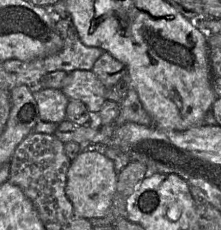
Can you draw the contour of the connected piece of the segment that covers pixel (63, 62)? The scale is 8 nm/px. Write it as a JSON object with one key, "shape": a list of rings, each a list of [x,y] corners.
{"shape":[[[72,18],[57,19],[56,29],[63,39],[63,48],[58,53],[45,58],[44,64],[47,73],[92,71],[95,62],[104,51],[97,47],[86,46],[80,40]]]}

